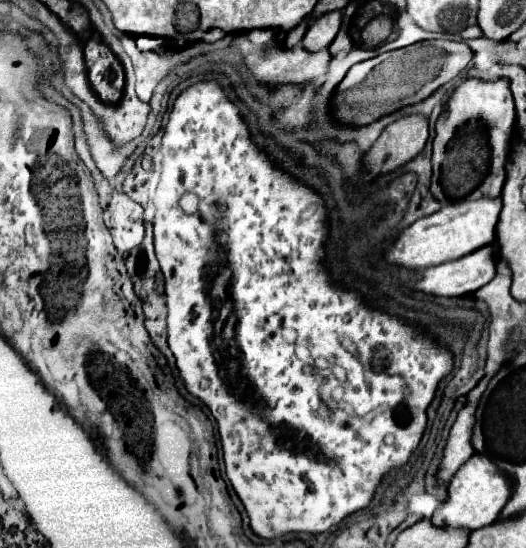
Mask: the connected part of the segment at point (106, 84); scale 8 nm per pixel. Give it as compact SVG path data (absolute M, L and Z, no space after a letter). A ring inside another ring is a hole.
M98 34L84 42L84 60L96 96L106 104L118 104L124 92L124 68L110 48L100 42Z

